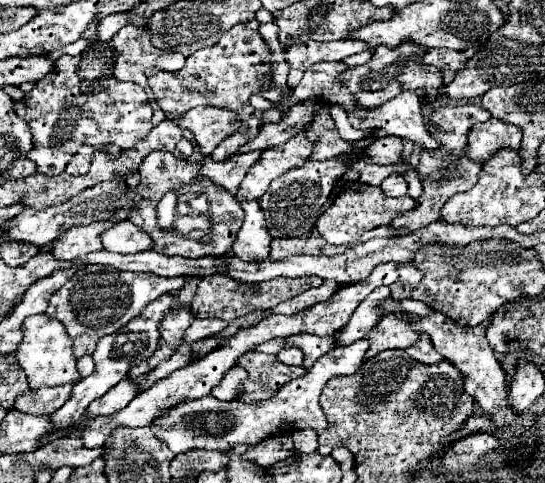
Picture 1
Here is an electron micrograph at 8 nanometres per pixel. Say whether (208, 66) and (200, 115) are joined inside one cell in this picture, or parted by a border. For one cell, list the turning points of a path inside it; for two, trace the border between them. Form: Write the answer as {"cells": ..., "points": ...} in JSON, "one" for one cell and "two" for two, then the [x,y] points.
{"cells":"two","points":[[175,121],[180,120],[191,108],[203,105],[218,106],[234,110],[235,113],[238,114],[240,120],[244,123]]}

